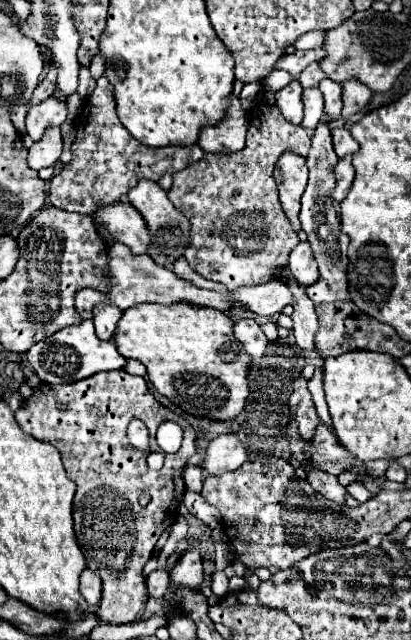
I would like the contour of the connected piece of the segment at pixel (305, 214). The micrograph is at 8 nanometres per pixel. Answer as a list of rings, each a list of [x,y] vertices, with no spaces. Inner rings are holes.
[[[323,115],[319,121],[319,127],[315,129],[315,135],[311,139],[311,151],[307,155],[309,183],[307,183],[307,189],[301,197],[303,207],[299,213],[303,231],[309,235],[311,249],[313,249],[315,259],[319,263],[319,283],[306,287],[306,294],[311,297],[311,301],[315,305],[331,303],[331,301],[351,301],[351,291],[349,291],[349,281],[347,281],[347,245],[349,245],[349,239],[341,231],[341,223],[339,223],[339,217],[335,213],[333,199],[329,195],[331,189],[335,187],[333,167],[337,163],[337,155],[335,155],[333,145],[331,145],[331,131],[327,127],[327,121],[331,121],[331,117]]]

